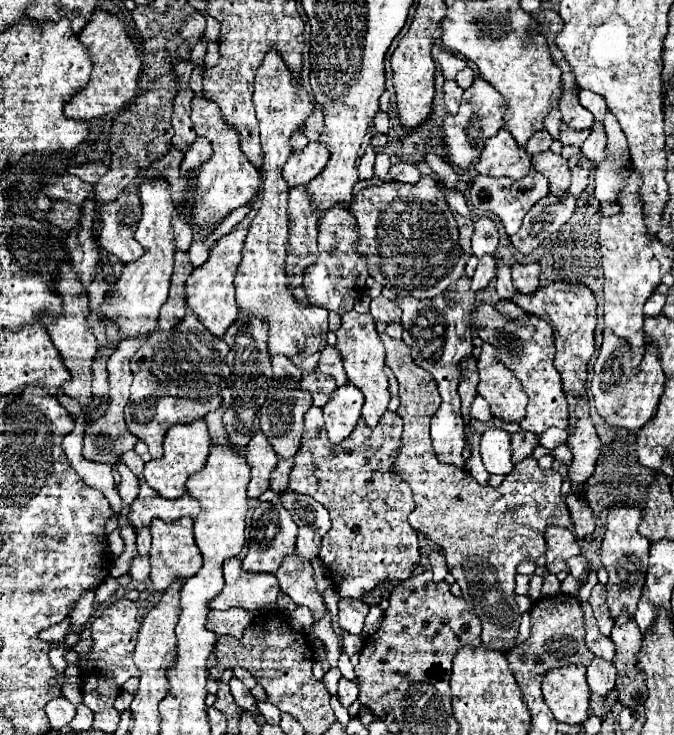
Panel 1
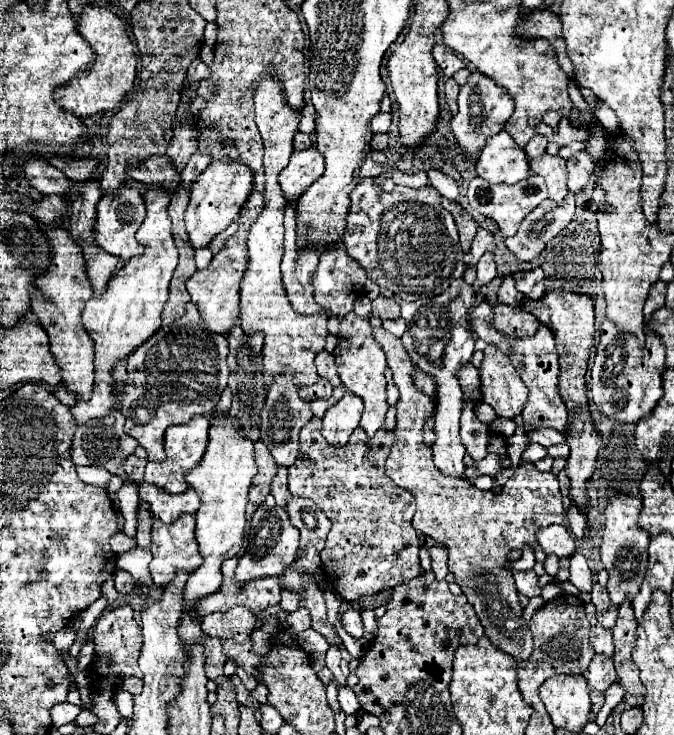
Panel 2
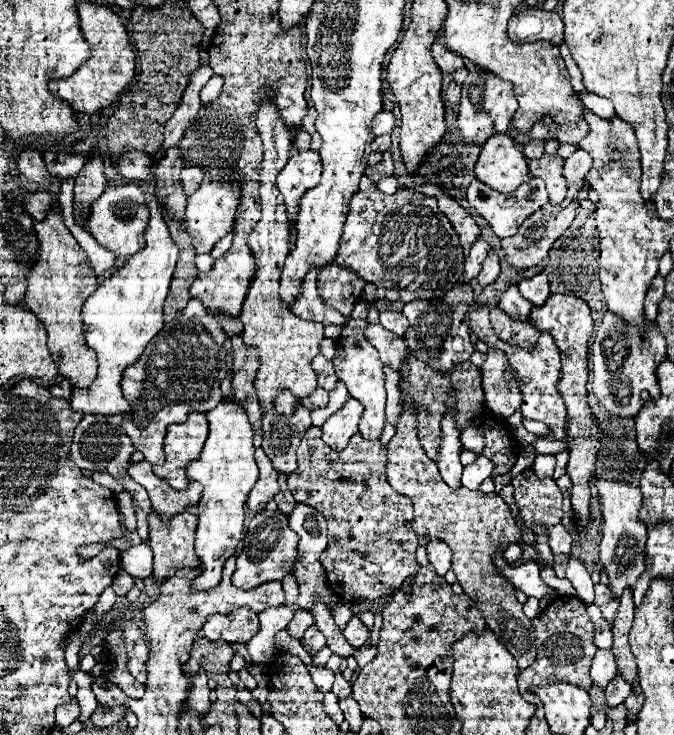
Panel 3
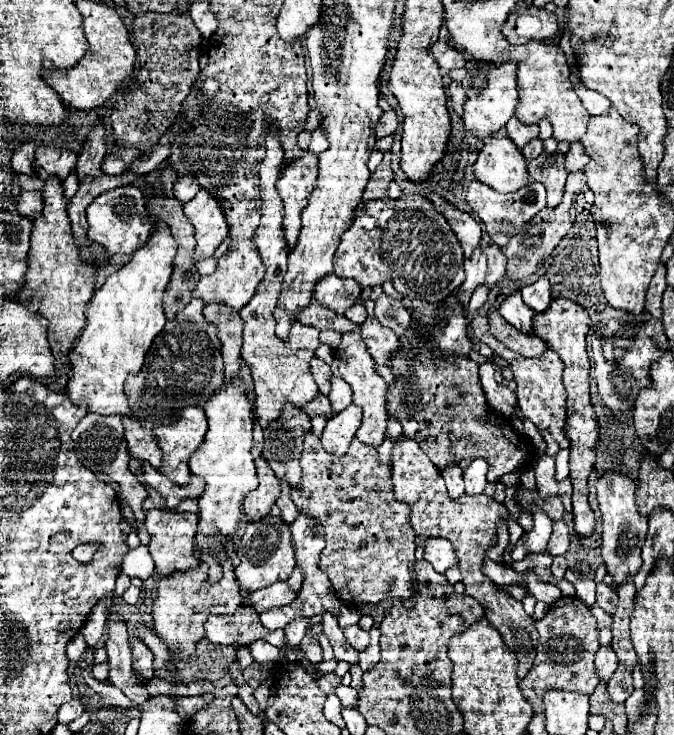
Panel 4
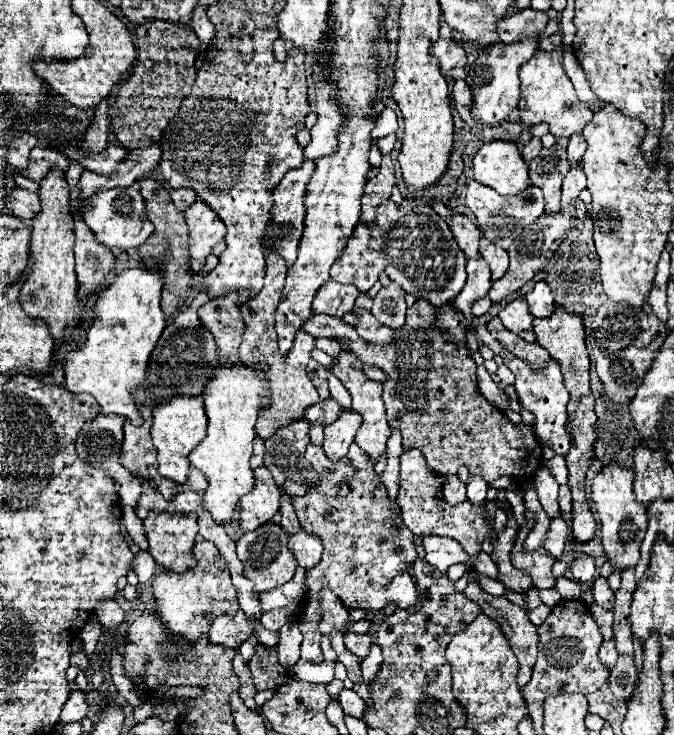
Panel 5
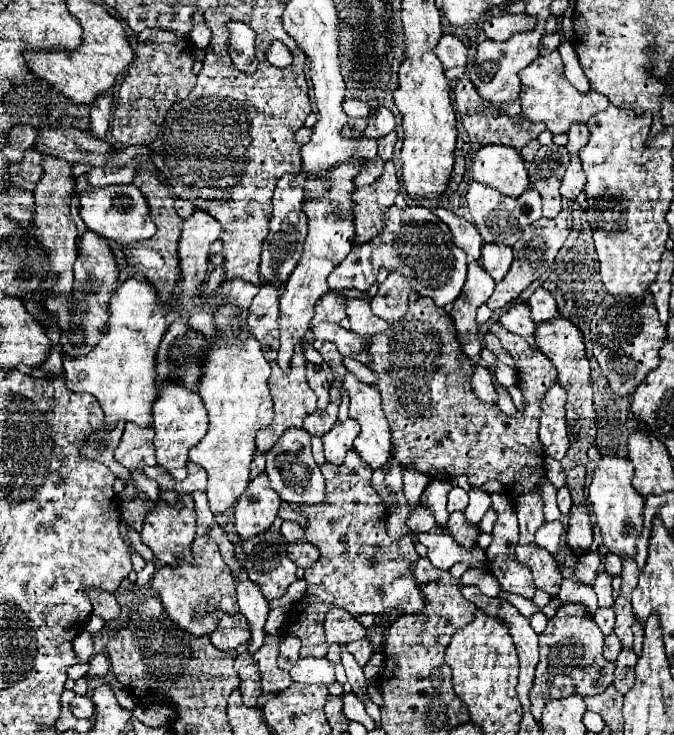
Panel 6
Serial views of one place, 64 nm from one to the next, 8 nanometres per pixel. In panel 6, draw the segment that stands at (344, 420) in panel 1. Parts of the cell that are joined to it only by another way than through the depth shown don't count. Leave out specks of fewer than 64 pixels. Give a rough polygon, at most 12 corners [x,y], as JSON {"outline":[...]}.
{"outline":[[352,418],[322,438],[330,464],[344,464],[360,428]]}

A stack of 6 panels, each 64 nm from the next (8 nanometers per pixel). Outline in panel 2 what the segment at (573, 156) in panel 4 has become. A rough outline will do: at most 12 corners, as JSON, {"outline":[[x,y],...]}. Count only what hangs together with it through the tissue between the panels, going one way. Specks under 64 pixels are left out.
{"outline":[[586,150],[566,162],[568,190],[578,194],[594,170]]}

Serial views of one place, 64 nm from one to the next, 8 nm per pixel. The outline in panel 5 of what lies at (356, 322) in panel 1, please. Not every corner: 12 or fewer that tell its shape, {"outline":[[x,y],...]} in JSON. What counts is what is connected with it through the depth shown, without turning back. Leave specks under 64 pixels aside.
{"outline":[[342,350],[332,372],[362,416],[354,442],[372,462],[386,452],[390,426],[382,382],[352,366]]}

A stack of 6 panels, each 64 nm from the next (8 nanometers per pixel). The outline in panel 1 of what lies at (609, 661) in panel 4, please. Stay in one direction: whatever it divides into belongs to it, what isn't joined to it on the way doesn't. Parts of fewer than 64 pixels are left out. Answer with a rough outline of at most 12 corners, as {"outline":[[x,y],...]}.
{"outline":[[594,658],[588,668],[588,686],[606,696],[616,682],[612,662]]}

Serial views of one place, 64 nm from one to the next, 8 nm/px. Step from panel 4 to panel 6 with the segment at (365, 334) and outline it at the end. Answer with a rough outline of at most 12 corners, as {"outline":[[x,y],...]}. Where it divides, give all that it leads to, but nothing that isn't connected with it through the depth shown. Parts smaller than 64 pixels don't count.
{"outline":[[366,300],[346,302],[350,330],[372,336],[388,322],[378,318]]}

